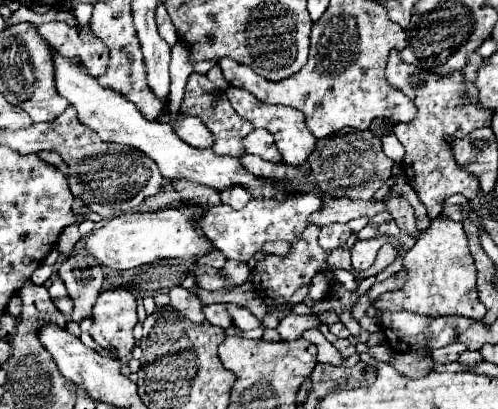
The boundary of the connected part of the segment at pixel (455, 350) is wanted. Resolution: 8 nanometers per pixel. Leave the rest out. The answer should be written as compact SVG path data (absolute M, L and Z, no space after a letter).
M452 343L452 345L446 345L442 349L433 349L430 355L436 363L452 363L460 357L462 351L466 351L464 343Z

